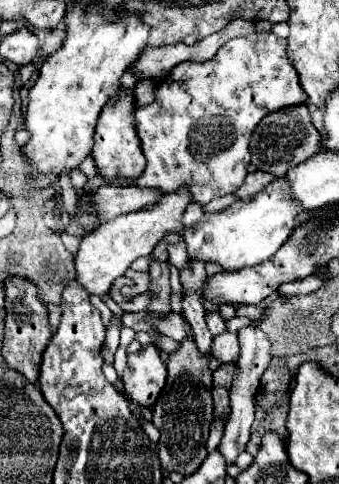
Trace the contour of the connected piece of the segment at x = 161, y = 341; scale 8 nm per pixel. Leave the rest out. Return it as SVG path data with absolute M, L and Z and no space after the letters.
M154 334L151 336L153 340L153 344L158 346L158 348L161 349L161 356L164 360L171 352L174 352L179 348L179 342L165 336L165 335L159 335Z

